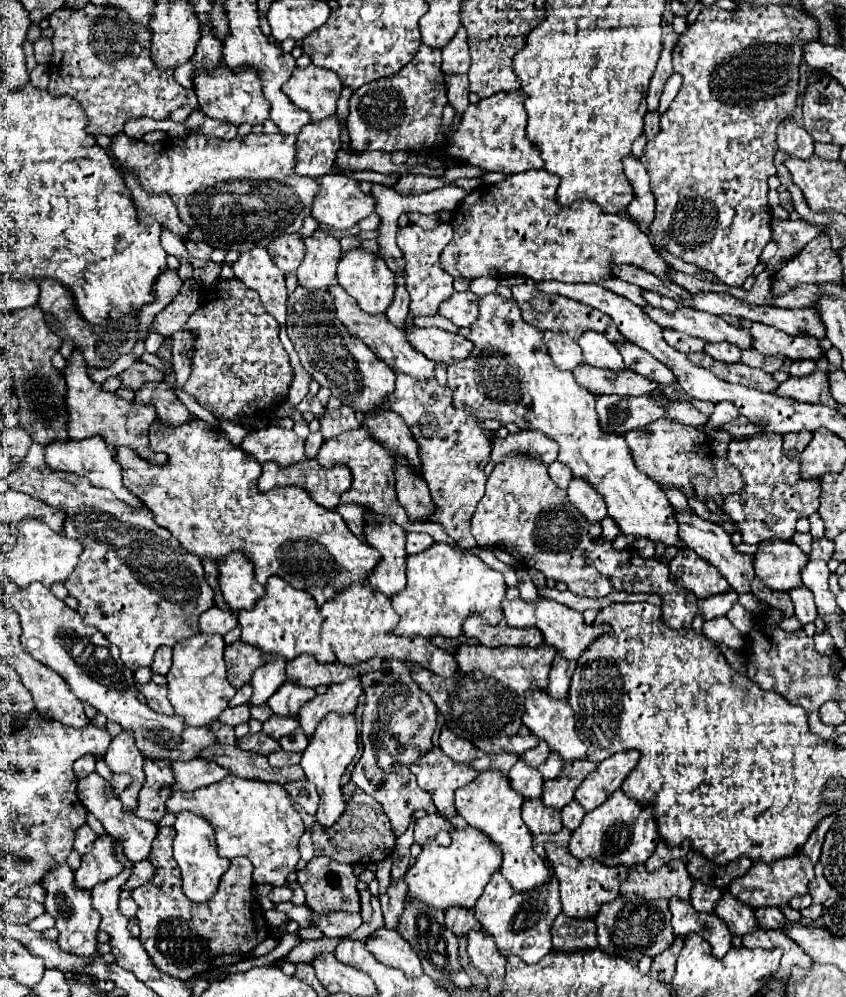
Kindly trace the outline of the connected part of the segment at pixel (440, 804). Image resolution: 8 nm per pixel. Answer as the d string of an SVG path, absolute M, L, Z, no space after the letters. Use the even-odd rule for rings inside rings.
M432 748L426 756L422 756L412 766L412 772L418 778L420 788L424 788L432 796L438 812L444 818L456 816L454 792L470 784L478 776L478 772L470 768L470 764L452 762L440 748Z

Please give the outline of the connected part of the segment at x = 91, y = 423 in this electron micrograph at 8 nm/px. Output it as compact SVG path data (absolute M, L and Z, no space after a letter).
M74 352L68 366L62 372L68 382L68 394L66 402L70 408L70 438L72 440L84 440L90 436L100 434L110 446L128 446L132 448L140 458L152 462L154 452L148 446L148 436L150 436L150 426L156 420L156 412L150 406L140 406L140 404L130 404L114 396L112 392L100 390L100 384L94 384L88 374L86 374L86 364L80 352Z

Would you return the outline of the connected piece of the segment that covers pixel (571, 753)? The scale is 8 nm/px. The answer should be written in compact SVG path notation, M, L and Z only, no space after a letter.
M530 688L530 692L526 692L526 704L524 704L524 708L526 708L526 712L522 716L524 726L530 730L530 734L534 738L544 740L548 744L548 748L562 758L564 764L570 764L574 760L584 760L586 758L586 746L576 736L574 712L572 712L572 708L570 708L568 702L554 700L554 698L548 696L548 692L542 692L538 688Z

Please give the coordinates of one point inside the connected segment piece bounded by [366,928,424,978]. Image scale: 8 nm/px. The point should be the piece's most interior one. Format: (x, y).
(386, 944)

